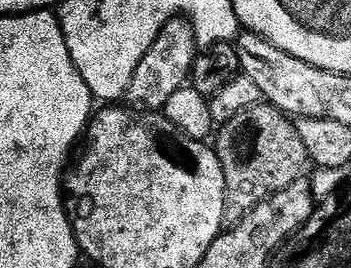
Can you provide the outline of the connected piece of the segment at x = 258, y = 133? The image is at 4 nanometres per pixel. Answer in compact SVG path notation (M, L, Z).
M267 102L257 104L223 125L215 137L214 151L226 178L226 212L232 218L245 216L275 192L286 190L305 175L304 167L310 164L295 123L288 113L278 111Z

